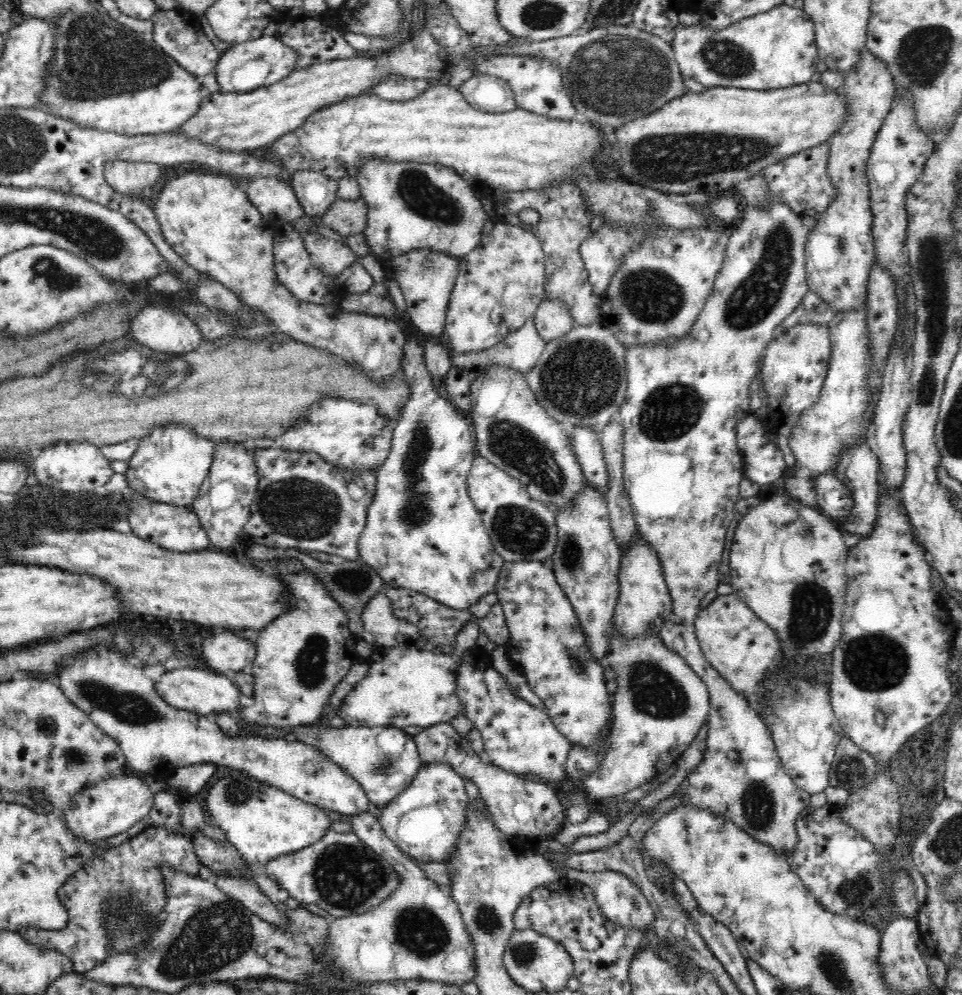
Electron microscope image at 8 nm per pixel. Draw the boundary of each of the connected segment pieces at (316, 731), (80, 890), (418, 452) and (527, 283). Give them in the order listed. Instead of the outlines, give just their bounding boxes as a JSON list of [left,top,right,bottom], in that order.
[[288,724,423,811],[20,825,201,974],[358,337,505,610],[444,221,545,353]]

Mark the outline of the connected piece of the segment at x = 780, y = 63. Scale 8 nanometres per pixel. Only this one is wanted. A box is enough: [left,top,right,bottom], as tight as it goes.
[670,4,819,90]

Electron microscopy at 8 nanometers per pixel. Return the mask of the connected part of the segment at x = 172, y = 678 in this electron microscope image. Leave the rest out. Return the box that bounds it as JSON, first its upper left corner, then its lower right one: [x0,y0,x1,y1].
[156,667,240,717]

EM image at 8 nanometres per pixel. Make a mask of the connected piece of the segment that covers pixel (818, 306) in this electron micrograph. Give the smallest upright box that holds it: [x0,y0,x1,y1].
[775,290,838,335]

